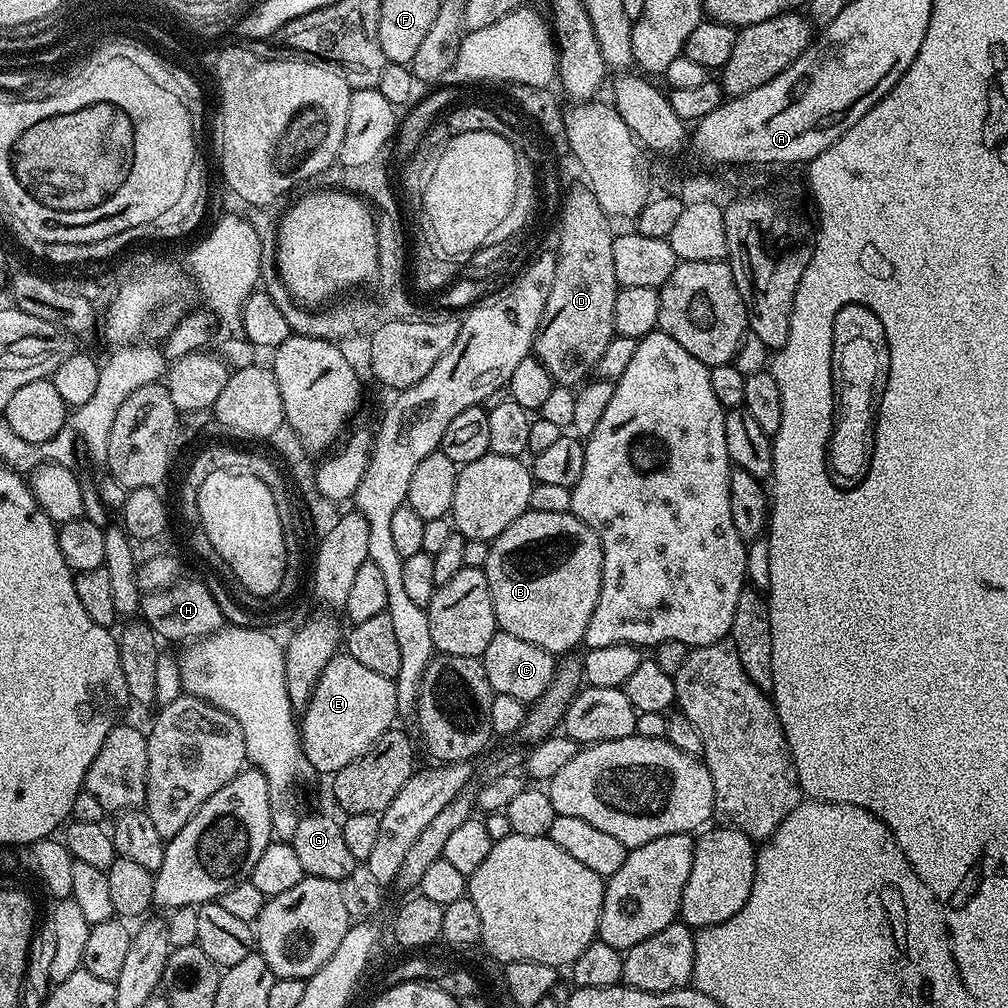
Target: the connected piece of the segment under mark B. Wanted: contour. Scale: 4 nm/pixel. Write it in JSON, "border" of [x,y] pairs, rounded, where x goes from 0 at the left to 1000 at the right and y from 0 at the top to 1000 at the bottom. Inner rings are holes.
{"border":[[[530,507],[519,508],[519,510],[510,518],[506,518],[506,522],[502,522],[502,526],[498,526],[498,530],[494,530],[494,534],[487,537],[484,541],[484,553],[480,559],[480,568],[486,577],[486,593],[490,597],[490,609],[492,610],[493,624],[502,629],[510,629],[510,633],[518,633],[518,637],[530,637],[530,641],[538,641],[538,645],[549,649],[563,649],[570,639],[574,640],[578,636],[581,629],[581,621],[585,617],[585,609],[589,609],[589,601],[595,592],[595,578],[597,577],[597,542],[593,538],[593,534],[589,530],[589,526],[585,526],[585,522],[581,522],[572,512],[568,512],[566,508],[559,508],[558,510],[534,510]]]}

